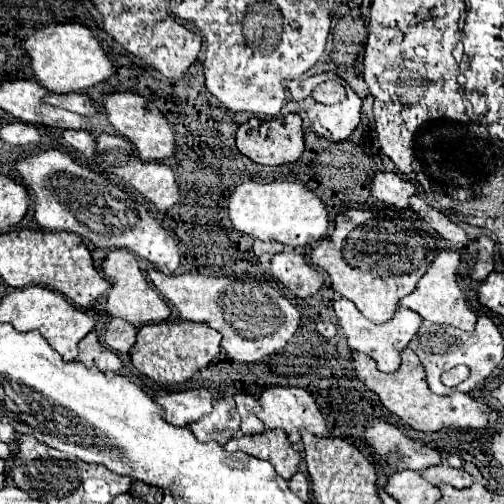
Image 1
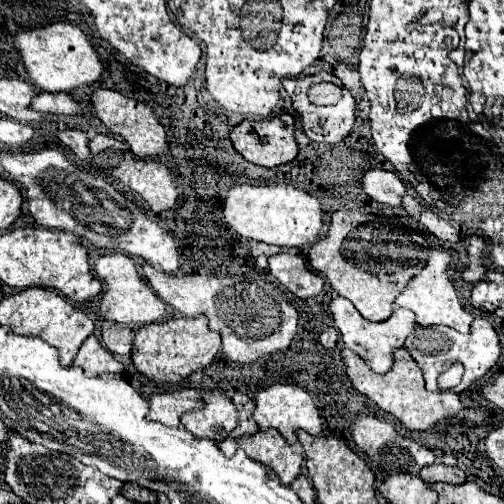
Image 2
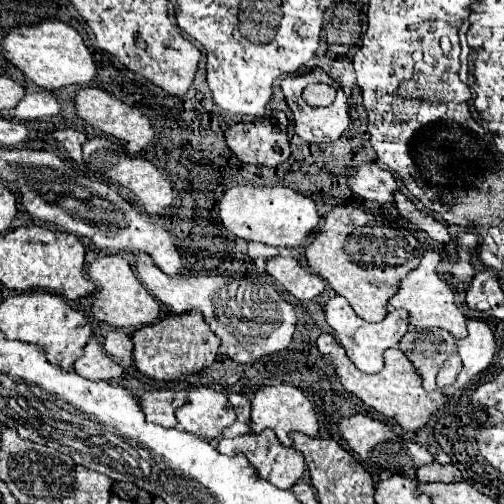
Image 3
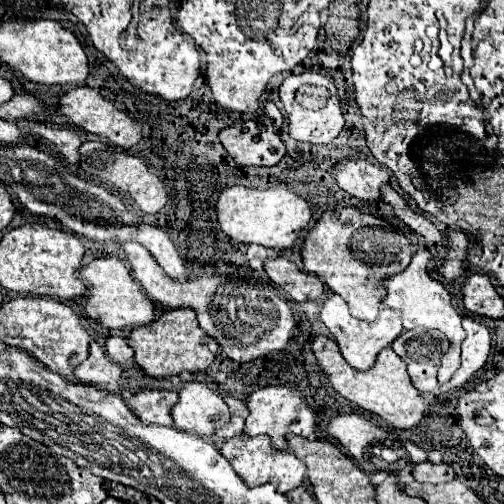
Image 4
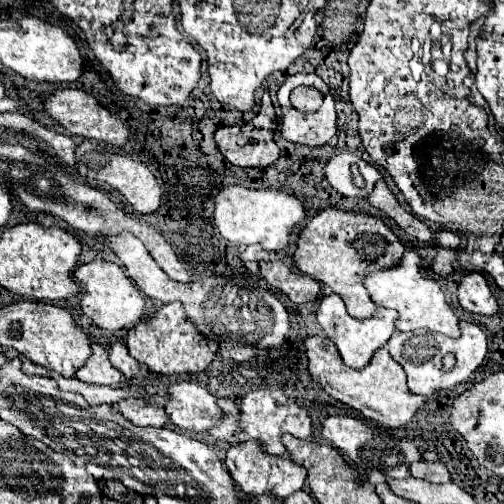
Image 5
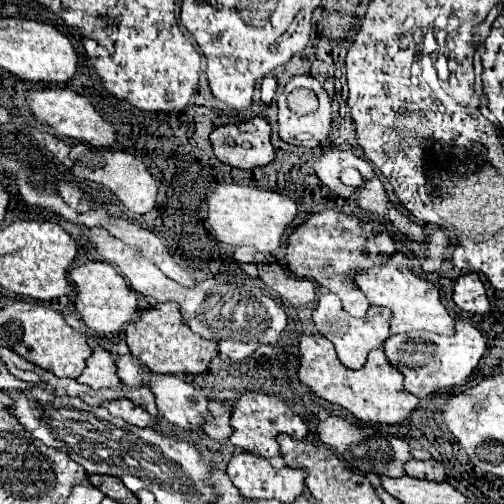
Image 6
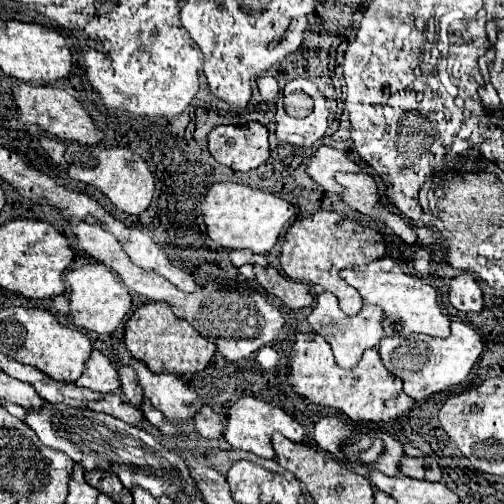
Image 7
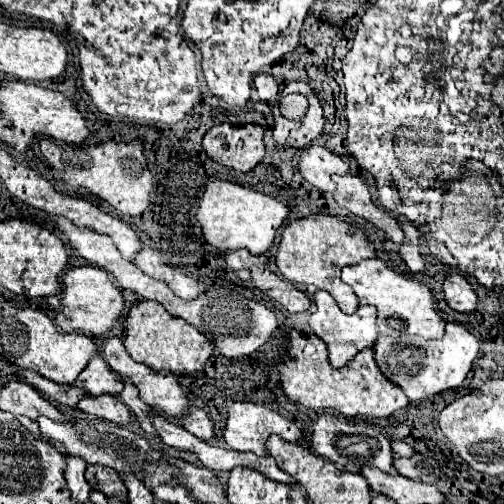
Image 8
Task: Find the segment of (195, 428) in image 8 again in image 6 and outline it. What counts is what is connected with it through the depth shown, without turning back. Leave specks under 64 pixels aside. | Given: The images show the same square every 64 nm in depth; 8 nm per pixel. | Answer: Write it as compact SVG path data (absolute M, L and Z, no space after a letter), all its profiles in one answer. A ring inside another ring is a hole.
M210 402L212 414L214 414L214 422L204 424L204 432L214 438L214 440L226 440L232 434L232 426L230 426L230 408L224 406L222 402Z

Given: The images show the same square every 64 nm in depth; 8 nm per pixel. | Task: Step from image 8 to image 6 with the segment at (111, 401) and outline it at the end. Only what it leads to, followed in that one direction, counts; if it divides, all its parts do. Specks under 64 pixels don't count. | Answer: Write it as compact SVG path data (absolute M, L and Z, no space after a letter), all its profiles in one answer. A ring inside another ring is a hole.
M118 398L118 400L106 402L104 406L110 410L112 416L120 416L128 424L134 424L134 426L140 426L140 428L144 428L144 426L156 426L158 424L158 418L156 416L148 414L146 408L134 404L128 398Z

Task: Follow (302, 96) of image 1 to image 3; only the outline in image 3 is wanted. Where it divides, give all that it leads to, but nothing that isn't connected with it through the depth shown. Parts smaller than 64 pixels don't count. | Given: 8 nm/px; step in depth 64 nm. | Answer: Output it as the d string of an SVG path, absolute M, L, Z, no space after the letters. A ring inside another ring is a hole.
M294 76L282 82L286 102L294 112L296 134L306 142L316 142L316 144L338 140L344 134L344 130L350 126L348 96L342 90L338 90L338 96L330 106L310 108L302 98L302 90L308 84L308 76L300 76L300 78Z

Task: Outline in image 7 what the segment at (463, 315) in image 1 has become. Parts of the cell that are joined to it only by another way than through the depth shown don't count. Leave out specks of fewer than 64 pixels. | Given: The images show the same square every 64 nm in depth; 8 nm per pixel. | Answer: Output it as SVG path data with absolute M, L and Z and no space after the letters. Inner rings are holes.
M380 258L368 266L356 266L346 268L342 272L344 280L354 286L364 302L376 304L384 310L384 330L386 336L402 334L408 336L412 332L422 332L438 338L450 336L450 318L442 314L442 308L438 304L438 294L430 284L424 284L420 278L410 276L402 270L402 262L396 258Z

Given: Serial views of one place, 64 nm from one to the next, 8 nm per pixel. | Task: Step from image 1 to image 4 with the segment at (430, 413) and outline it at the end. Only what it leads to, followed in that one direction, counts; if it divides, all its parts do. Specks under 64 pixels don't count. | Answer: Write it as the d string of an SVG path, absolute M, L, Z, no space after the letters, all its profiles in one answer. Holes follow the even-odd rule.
M316 336L312 342L312 350L318 358L320 368L328 374L332 386L350 402L358 404L360 408L378 414L380 418L388 420L394 428L414 428L420 424L420 420L424 418L426 406L430 406L430 402L436 400L434 394L424 394L420 390L414 388L410 374L406 370L406 362L396 356L396 352L392 348L386 348L384 352L380 352L378 356L378 364L376 368L370 368L368 372L358 372L354 370L342 356L338 344L328 338L328 336Z

